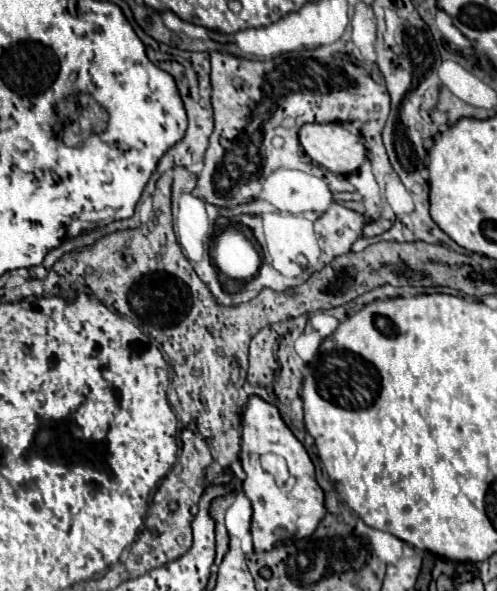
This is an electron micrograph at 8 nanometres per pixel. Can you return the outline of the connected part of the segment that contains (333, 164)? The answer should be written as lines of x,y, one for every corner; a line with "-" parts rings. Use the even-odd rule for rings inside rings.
338,123
304,125
300,129
300,143
314,163
336,175
356,173
366,159
362,139

